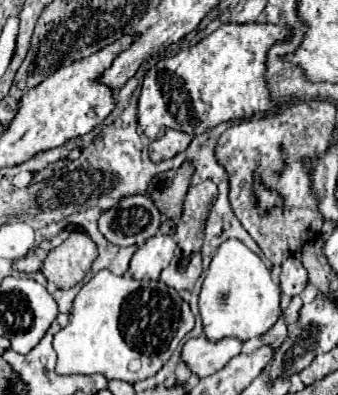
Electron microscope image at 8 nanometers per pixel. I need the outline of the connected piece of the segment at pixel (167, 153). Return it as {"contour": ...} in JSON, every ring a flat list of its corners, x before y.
{"contour":[[170,129,170,131,166,131,164,137,156,139,156,141,150,145,150,149,148,149,150,159,152,159,154,163,172,159,174,155,182,153,182,151,190,145,190,141,192,141,192,137,186,137,186,133,178,133,178,131,174,131,174,129]]}

